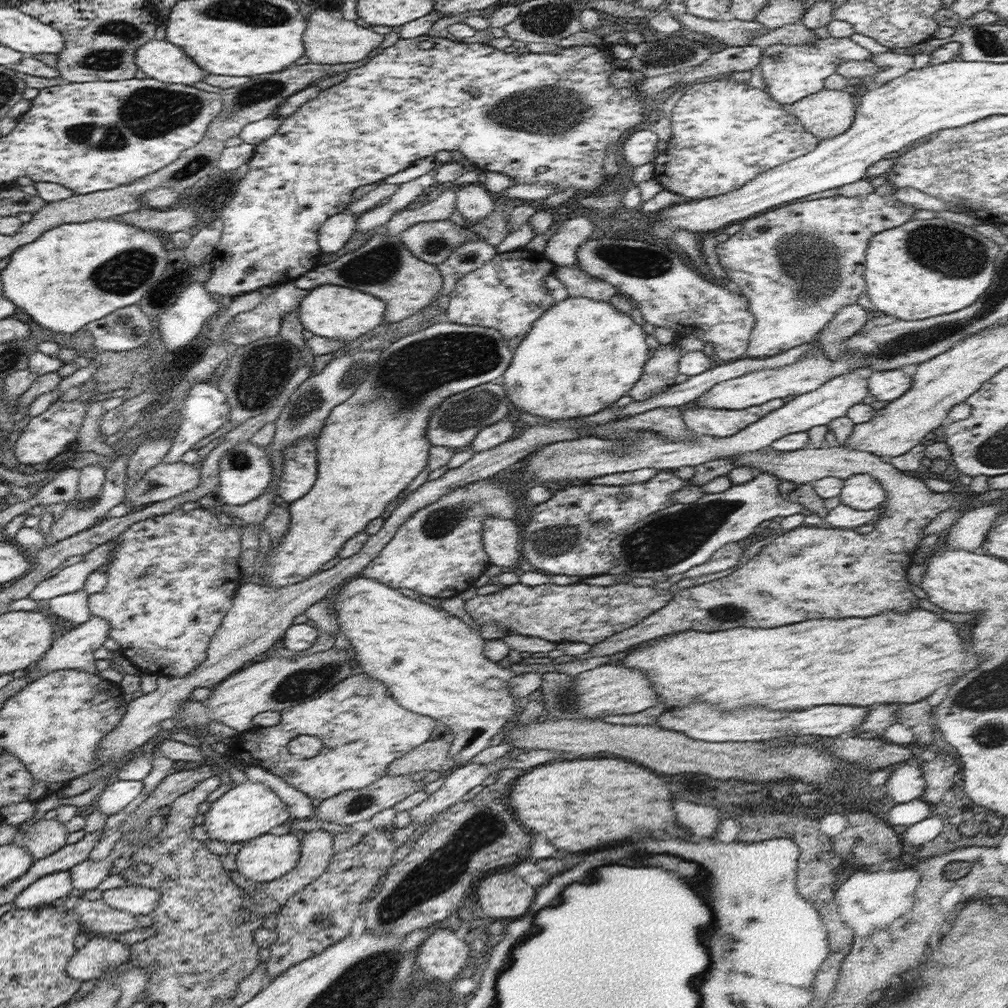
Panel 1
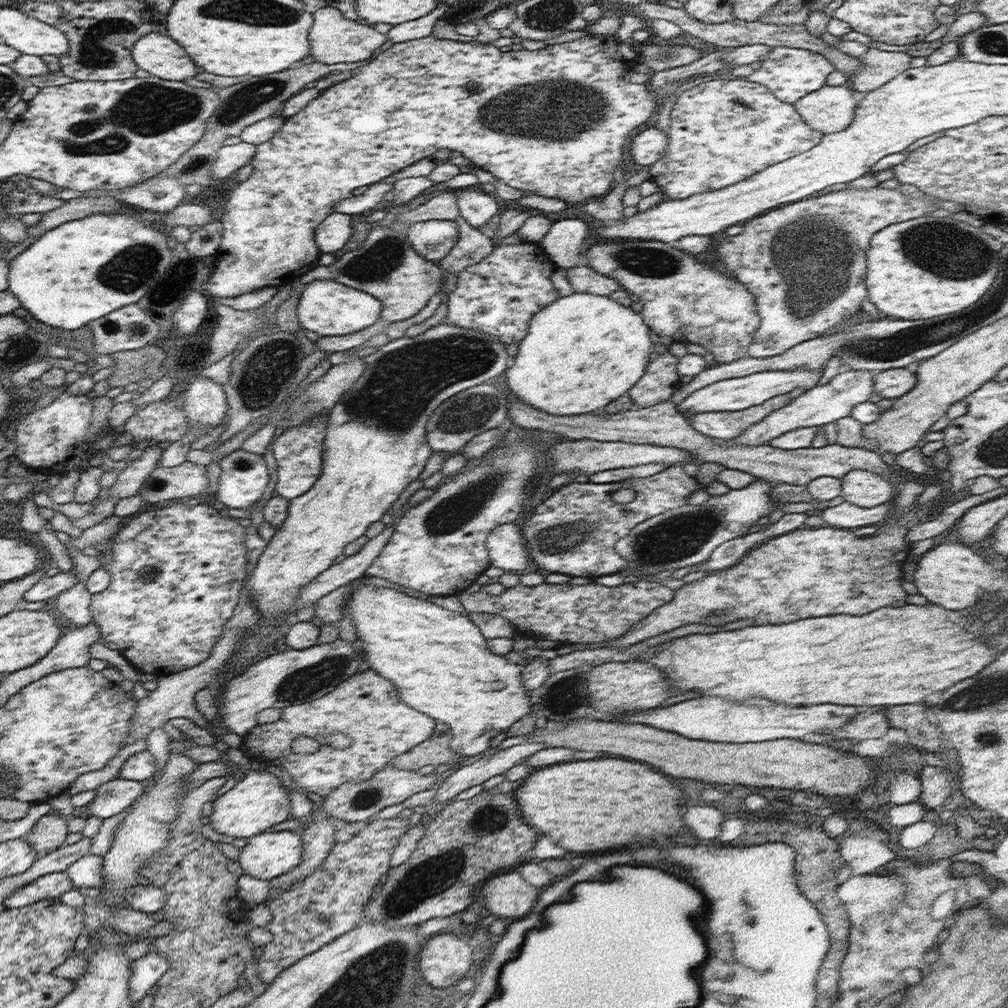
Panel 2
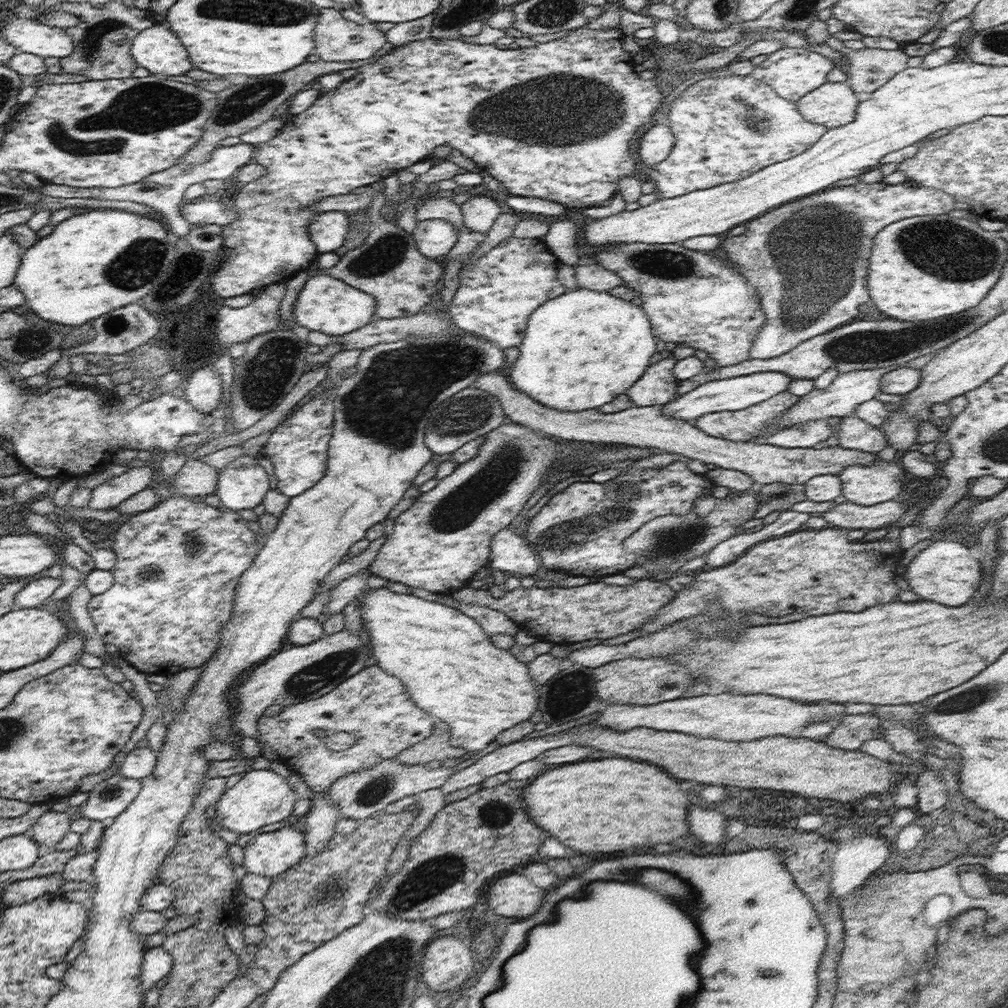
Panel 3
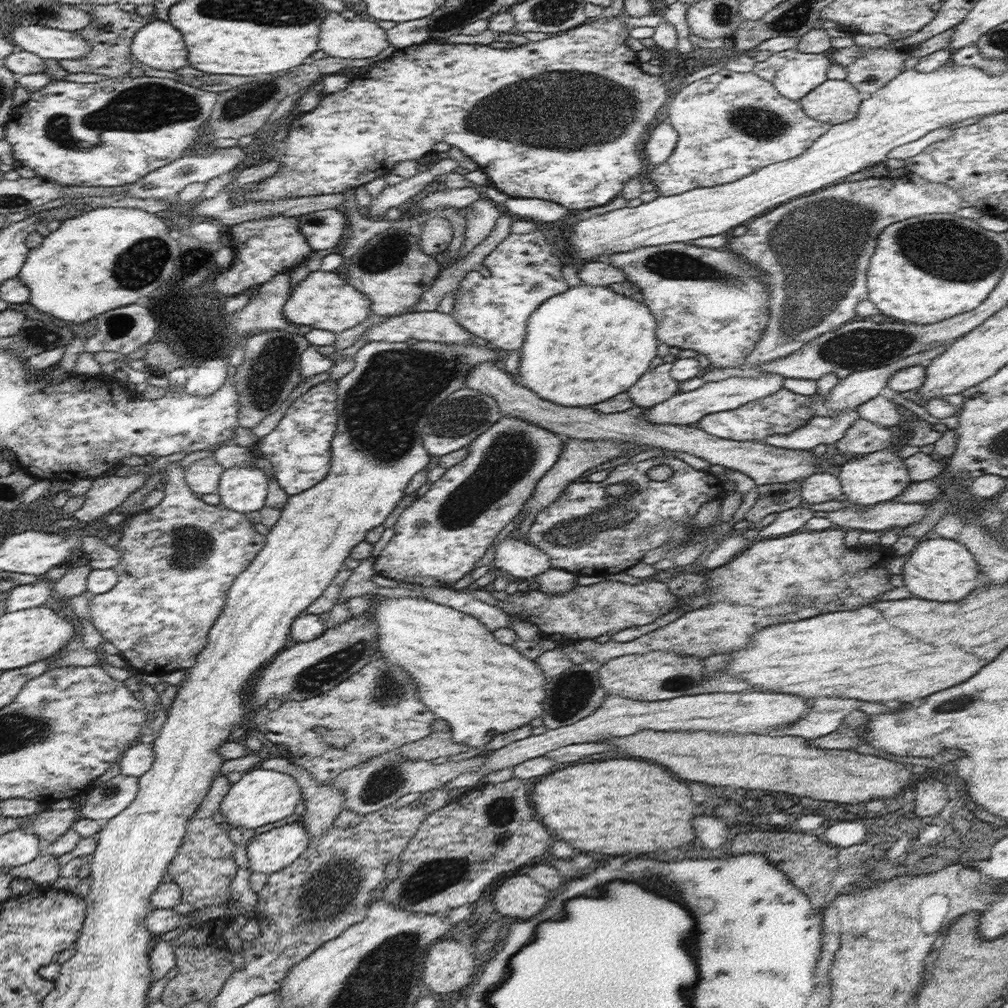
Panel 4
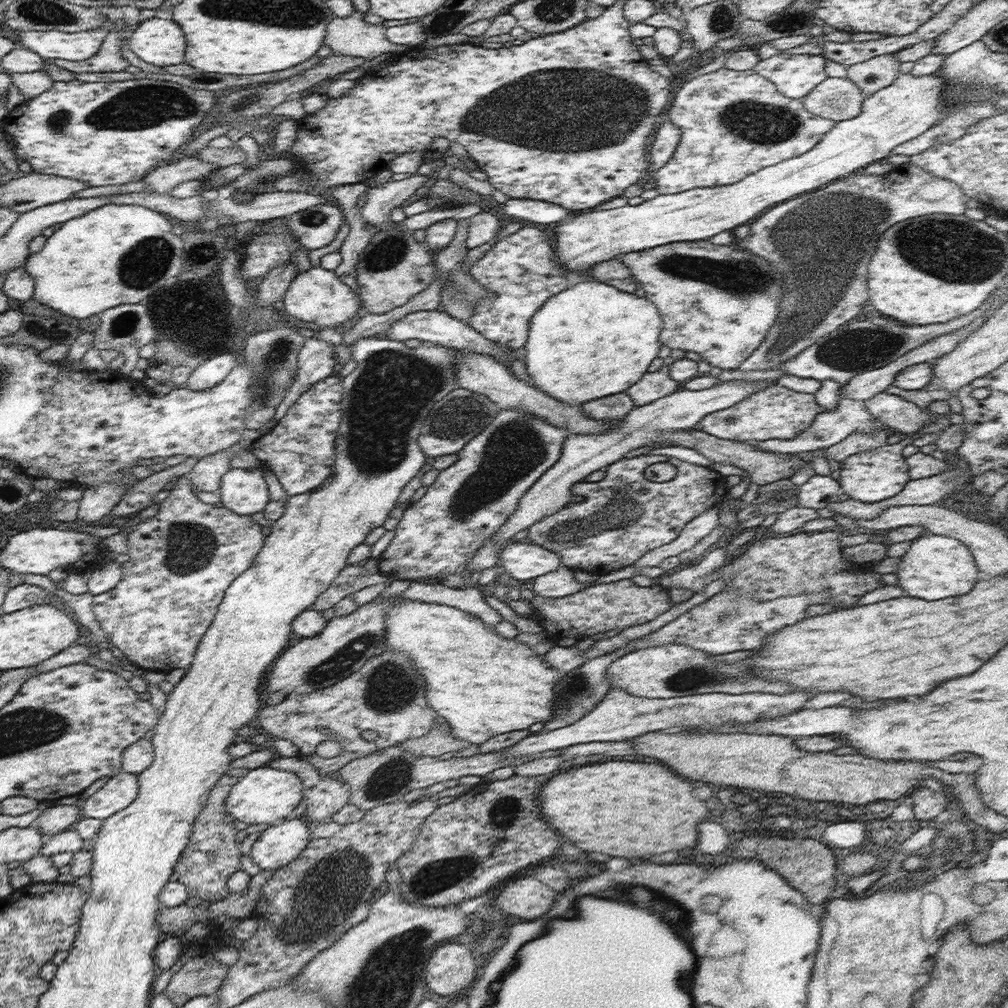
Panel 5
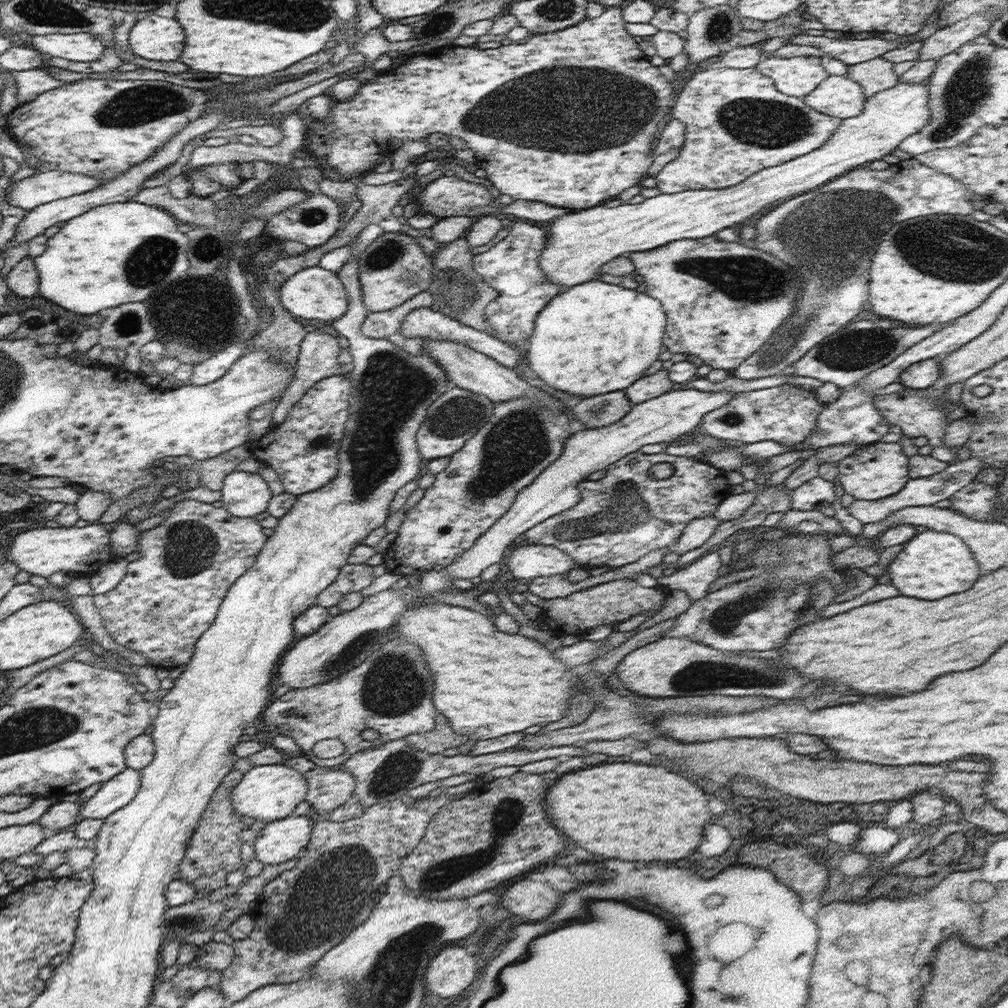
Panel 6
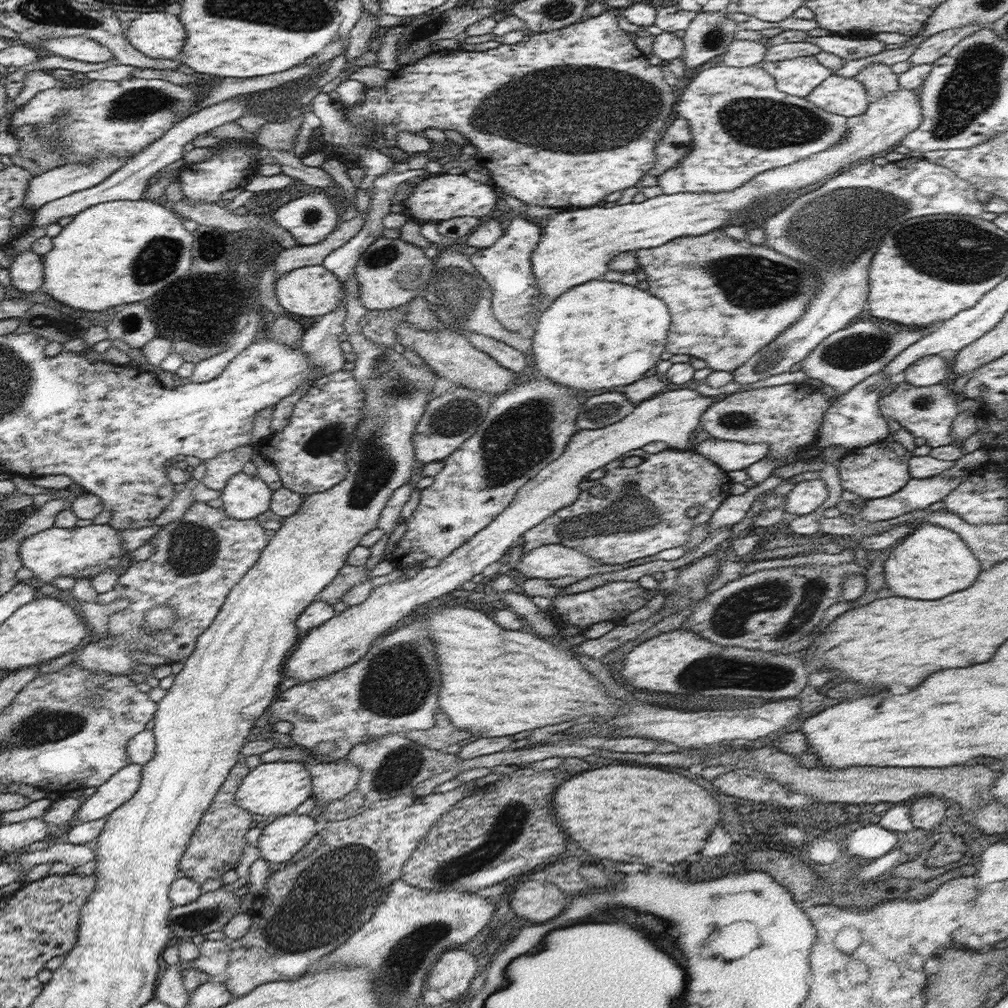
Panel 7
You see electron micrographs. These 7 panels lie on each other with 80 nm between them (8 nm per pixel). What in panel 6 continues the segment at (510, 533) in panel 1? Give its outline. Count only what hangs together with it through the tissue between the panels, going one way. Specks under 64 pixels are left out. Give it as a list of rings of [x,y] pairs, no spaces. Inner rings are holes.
[[[525,543],[509,553],[504,569],[512,571],[516,579],[534,579],[537,576],[554,576],[582,568],[565,552],[549,545],[530,546]]]

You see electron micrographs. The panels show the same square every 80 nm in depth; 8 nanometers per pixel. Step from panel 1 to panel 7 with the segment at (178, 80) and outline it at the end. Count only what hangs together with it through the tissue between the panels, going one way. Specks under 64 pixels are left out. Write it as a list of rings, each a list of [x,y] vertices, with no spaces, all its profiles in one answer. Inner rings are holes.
[[[163,12],[142,13],[124,29],[128,42],[150,58],[178,58],[186,29],[179,16]]]

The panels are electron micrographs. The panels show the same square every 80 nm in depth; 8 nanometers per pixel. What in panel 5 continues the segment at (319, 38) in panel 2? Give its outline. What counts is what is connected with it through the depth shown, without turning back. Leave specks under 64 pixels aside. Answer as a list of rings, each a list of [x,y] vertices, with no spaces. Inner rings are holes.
[[[354,10],[347,17],[332,17],[326,29],[324,45],[332,54],[361,56],[371,60],[385,52],[403,54],[411,46],[390,42],[385,35],[385,27],[380,24],[368,24],[363,14]]]

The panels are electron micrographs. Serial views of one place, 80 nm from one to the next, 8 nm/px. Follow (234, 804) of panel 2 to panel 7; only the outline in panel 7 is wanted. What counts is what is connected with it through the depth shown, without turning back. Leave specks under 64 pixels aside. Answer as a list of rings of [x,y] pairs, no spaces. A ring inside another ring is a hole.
[[[264,762],[242,779],[235,794],[235,801],[240,808],[259,819],[270,814],[280,817],[294,812],[304,800],[311,798],[311,790],[312,779],[304,762]]]

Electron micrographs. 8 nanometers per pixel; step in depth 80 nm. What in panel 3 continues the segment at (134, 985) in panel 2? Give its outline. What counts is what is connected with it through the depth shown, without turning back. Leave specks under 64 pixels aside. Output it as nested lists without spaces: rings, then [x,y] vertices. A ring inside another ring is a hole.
[[[161,946],[147,950],[140,968],[140,988],[144,994],[148,993],[152,986],[162,983],[173,966],[173,959]]]

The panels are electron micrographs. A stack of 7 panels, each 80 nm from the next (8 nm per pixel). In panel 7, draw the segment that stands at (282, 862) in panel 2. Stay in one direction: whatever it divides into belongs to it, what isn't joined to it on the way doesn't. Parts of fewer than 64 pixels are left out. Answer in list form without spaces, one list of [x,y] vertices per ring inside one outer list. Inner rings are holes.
[[[292,812],[262,827],[258,850],[266,862],[286,862],[317,834],[320,820]]]

